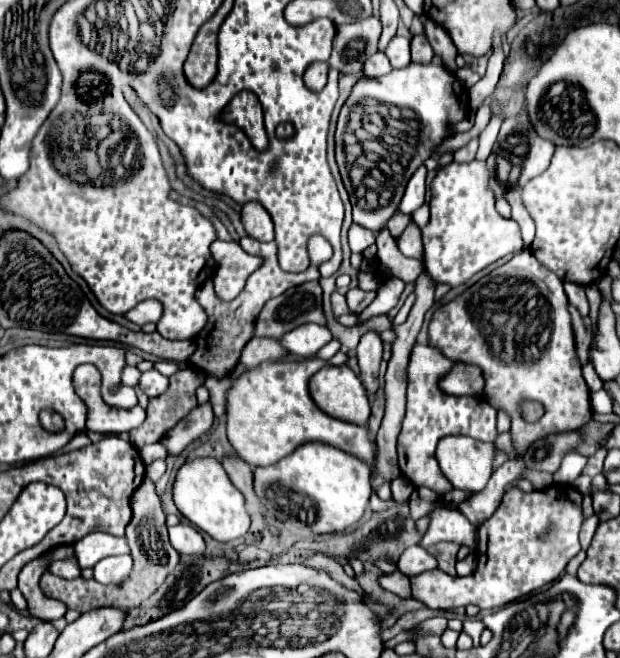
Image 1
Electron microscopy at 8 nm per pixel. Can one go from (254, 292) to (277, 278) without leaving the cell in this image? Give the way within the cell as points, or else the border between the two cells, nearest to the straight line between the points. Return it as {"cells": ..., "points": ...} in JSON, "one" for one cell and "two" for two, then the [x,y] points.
{"cells":"one","points":[[257,292],[262,281]]}

